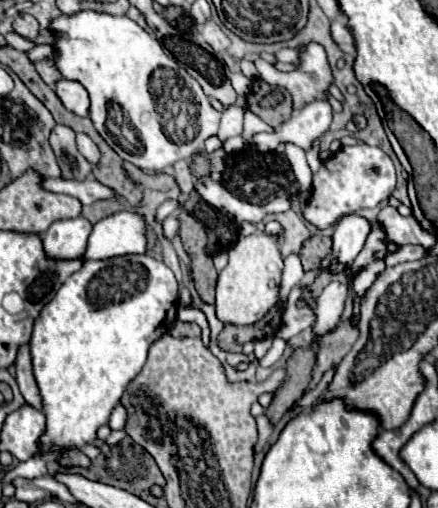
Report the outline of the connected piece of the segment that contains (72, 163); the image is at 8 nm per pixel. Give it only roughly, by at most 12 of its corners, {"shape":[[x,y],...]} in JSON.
{"shape":[[55,125],[49,135],[63,177],[85,179],[89,161],[75,147],[75,131]]}

